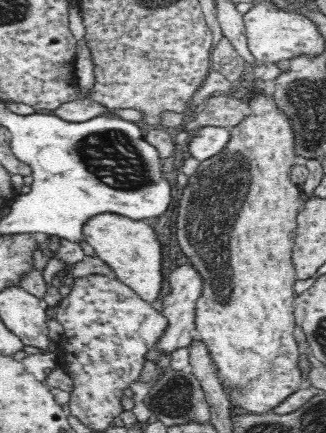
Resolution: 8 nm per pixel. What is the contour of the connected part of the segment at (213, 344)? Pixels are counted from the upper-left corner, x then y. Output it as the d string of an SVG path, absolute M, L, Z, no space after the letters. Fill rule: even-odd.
M250 90L242 91L241 93L246 100L248 110L244 117L242 117L242 121L229 129L230 137L226 145L222 147L222 152L200 162L196 173L188 177L188 184L185 187L179 187L182 196L178 202L176 237L178 245L189 259L188 263L196 268L203 281L202 296L196 299L194 317L195 335L207 345L217 367L217 375L219 375L219 379L221 379L223 385L235 387L229 391L228 396L231 399L231 403L243 407L249 413L264 414L270 413L271 409L282 403L286 397L290 397L292 393L298 391L300 383L302 383L302 375L298 368L298 356L301 353L298 352L298 345L296 345L296 340L294 340L296 322L294 322L294 305L292 305L292 301L295 300L295 293L292 286L294 286L294 281L296 281L297 277L295 265L291 257L294 249L293 245L297 238L297 216L299 211L304 209L304 205L300 204L301 198L297 187L289 181L289 174L295 166L294 159L296 159L293 123L278 107L272 95Z

